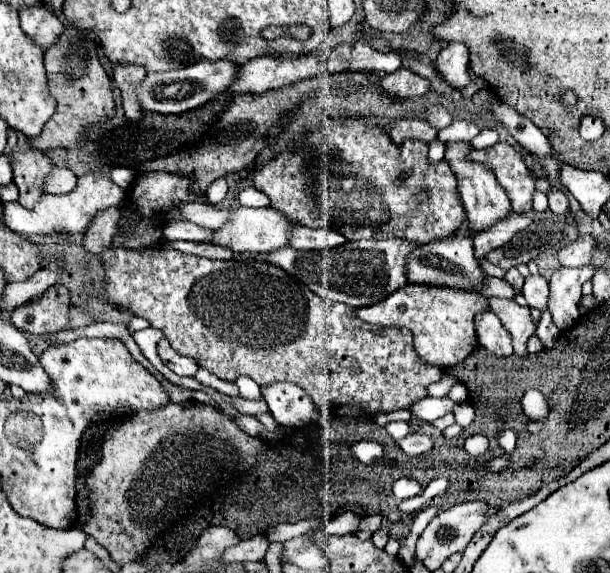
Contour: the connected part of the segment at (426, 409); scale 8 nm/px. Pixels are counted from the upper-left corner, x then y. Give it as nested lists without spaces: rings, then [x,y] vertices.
[[[423,398],[419,402],[415,402],[411,406],[411,412],[415,414],[415,418],[421,418],[421,420],[427,420],[427,422],[433,422],[441,416],[445,416],[447,412],[451,412],[455,408],[455,402],[449,400],[449,398]]]

